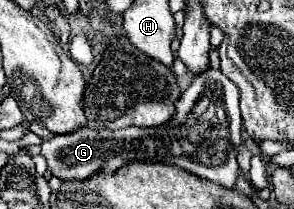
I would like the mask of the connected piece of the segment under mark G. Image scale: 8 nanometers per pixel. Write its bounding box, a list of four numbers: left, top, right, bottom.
[41,70,243,188]

